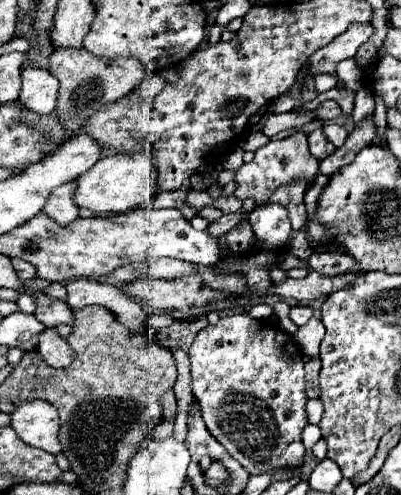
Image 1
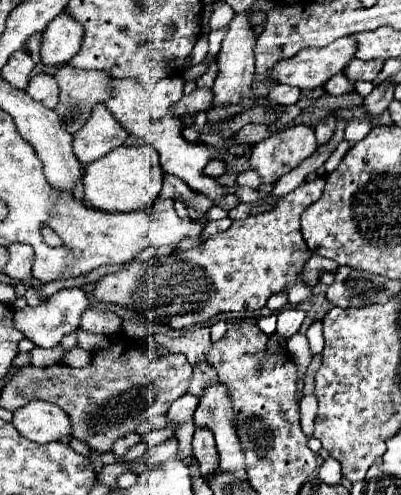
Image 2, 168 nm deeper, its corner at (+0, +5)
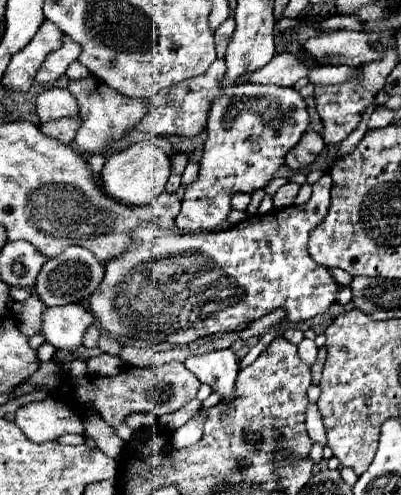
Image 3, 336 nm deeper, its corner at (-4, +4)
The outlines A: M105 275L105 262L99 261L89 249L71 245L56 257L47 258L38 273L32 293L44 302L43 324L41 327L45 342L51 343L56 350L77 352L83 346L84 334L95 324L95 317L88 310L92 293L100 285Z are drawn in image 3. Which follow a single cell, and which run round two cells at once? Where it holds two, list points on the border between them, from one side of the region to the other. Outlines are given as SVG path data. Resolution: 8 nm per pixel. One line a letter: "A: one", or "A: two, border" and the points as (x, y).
A: two, border (85, 305), (71, 302), (45, 308)

